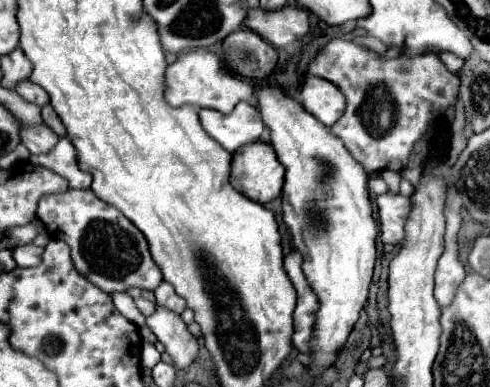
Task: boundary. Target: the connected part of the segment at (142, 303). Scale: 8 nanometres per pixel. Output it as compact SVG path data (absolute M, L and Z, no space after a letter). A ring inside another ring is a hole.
M131 287L131 289L127 289L127 293L133 297L137 309L145 317L153 313L153 309L155 309L155 295L153 295L153 291L145 291L145 289L139 289L139 287Z

